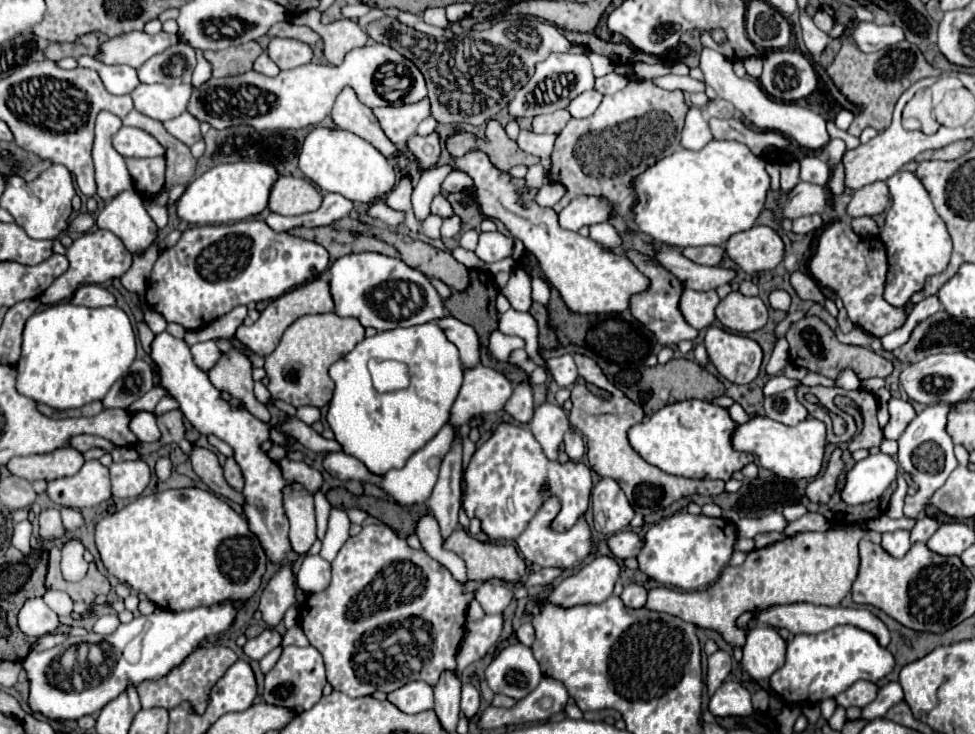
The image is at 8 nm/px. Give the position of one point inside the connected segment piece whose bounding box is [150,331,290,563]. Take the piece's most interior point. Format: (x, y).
(198, 398)

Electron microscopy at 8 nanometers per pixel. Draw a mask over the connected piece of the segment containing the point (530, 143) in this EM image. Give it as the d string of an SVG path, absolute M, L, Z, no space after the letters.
M520 131L518 135L518 147L526 153L540 157L544 171L550 171L550 155L554 149L554 141L556 135L536 135L532 131Z

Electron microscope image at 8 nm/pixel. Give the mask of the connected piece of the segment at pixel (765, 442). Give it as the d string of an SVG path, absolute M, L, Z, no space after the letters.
M750 415L746 423L736 425L732 433L732 447L742 453L752 453L760 459L760 465L784 479L814 479L822 469L826 427L822 421L808 417L794 427L778 423L764 415Z

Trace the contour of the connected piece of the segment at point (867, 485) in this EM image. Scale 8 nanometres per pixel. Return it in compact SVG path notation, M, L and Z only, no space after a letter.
M884 453L868 455L848 473L840 497L848 505L862 505L878 499L898 475L898 463Z

